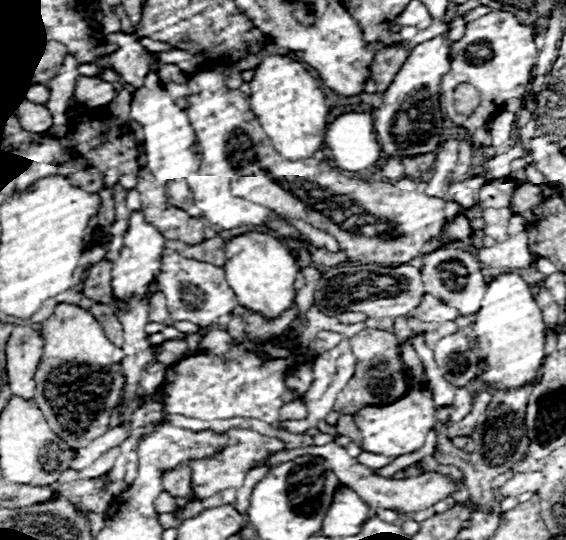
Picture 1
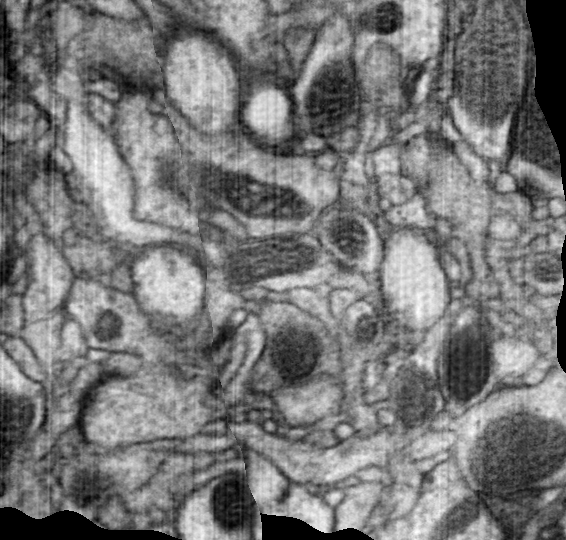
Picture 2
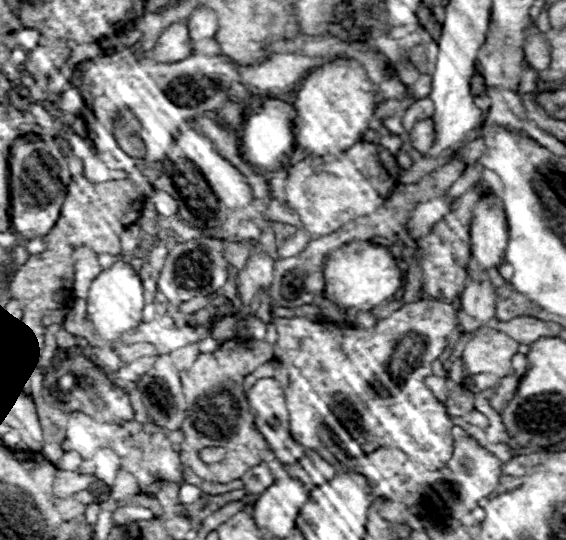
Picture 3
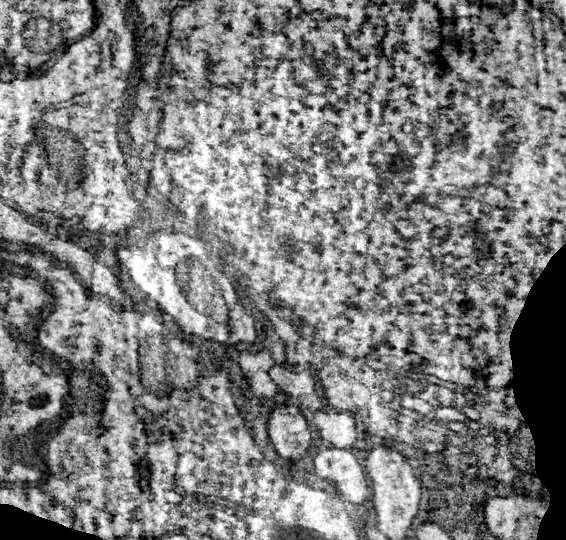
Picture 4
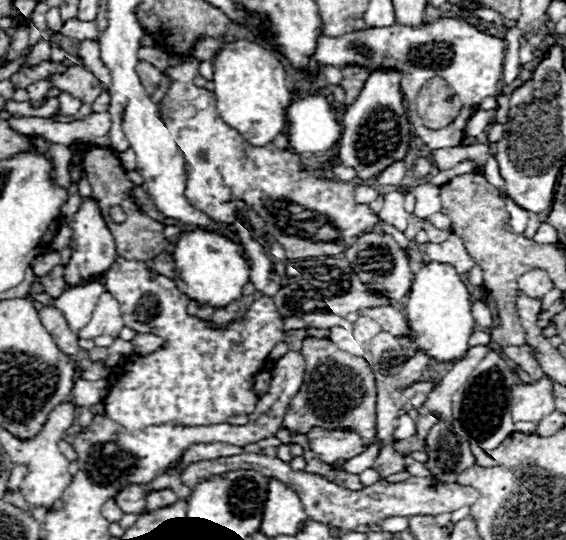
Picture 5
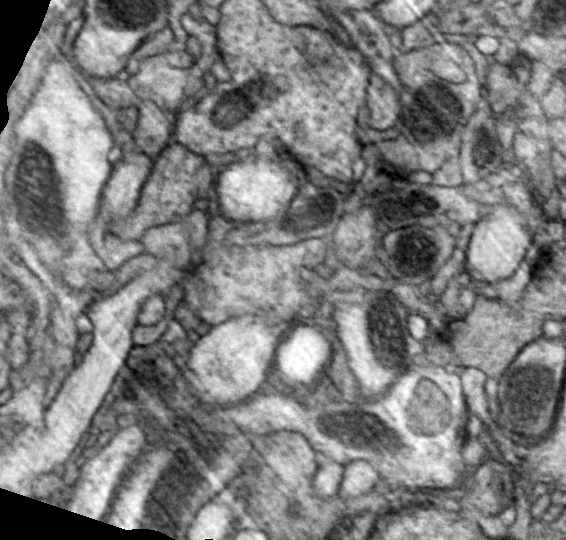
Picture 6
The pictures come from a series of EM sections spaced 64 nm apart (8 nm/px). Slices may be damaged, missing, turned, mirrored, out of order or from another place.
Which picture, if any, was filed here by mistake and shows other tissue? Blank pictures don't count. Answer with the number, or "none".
4

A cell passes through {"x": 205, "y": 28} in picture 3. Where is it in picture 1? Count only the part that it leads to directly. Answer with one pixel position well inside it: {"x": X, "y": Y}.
{"x": 416, "y": 15}

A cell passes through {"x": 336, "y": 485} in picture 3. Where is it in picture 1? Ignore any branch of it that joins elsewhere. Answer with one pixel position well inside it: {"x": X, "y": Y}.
{"x": 288, "y": 507}

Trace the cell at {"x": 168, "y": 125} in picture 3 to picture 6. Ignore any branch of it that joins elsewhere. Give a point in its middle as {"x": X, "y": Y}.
{"x": 379, "y": 433}

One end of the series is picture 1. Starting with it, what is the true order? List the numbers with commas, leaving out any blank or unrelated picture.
1, 2, 5, 6, 3

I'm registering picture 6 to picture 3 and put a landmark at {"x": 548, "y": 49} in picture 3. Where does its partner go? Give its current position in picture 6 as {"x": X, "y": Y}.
{"x": 5, "y": 352}

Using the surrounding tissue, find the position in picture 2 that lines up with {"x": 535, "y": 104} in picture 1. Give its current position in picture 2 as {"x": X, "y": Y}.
{"x": 450, "y": 64}

